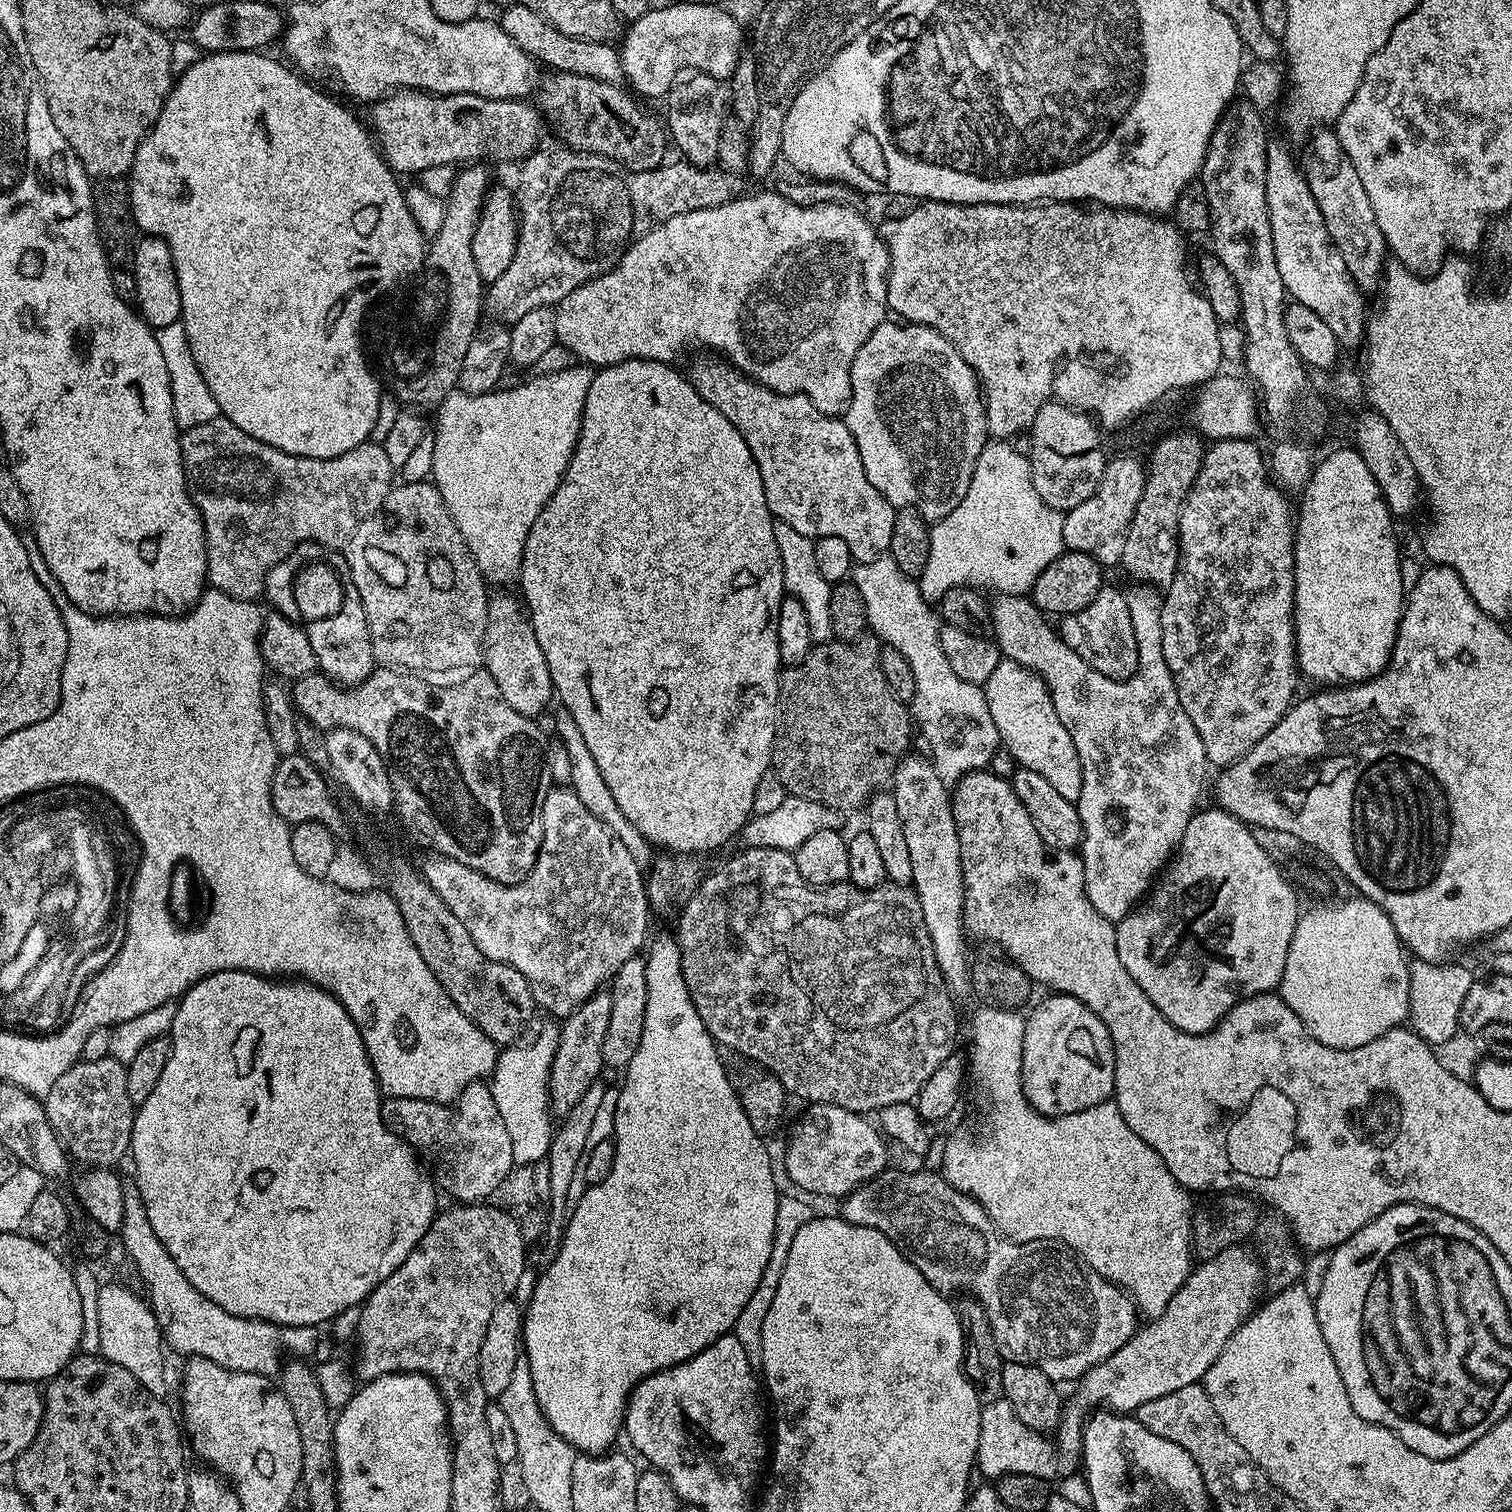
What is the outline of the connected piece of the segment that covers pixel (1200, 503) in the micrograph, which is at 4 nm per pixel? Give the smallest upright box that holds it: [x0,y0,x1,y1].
[1161,439,1298,770]

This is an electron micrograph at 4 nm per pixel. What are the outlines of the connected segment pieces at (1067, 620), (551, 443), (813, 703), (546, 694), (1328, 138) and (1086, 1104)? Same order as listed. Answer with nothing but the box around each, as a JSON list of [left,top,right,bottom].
[[1058,586,1139,680],[431,366,594,585],[771,638,914,813],[483,595,554,717],[1302,126,1390,294],[1022,994,1116,1116]]

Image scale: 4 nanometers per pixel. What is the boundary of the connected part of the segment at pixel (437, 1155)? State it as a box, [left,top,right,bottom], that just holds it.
[380,1083,514,1201]

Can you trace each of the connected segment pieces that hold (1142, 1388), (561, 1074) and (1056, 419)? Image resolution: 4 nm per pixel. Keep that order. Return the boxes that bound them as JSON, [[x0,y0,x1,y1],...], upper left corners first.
[[976,1246,1266,1482],[548,991,612,1118],[1030,402,1106,514]]

